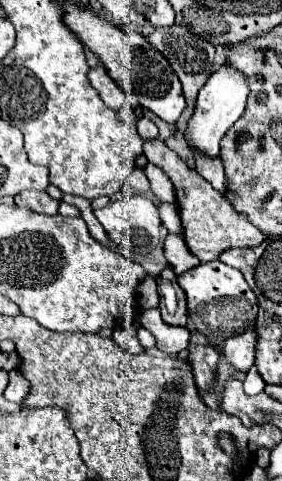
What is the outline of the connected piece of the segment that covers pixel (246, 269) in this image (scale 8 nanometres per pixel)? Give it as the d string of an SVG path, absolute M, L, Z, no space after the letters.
M264 243L254 247L254 249L230 249L230 251L224 251L224 255L220 255L220 261L240 269L244 279L252 285L252 271L256 271L256 259L260 259L260 255L264 255Z

